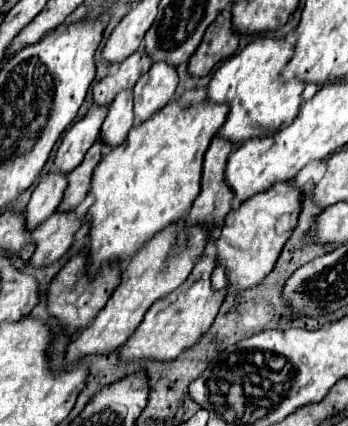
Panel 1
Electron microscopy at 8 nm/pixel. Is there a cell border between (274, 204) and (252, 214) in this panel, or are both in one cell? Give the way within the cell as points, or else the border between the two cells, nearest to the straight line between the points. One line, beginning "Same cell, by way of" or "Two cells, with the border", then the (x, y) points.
Same cell, by way of (256, 205)

